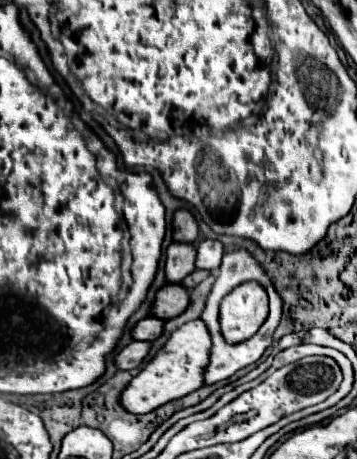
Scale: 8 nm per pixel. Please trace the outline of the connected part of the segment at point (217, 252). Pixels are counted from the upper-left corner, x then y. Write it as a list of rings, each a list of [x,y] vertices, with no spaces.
[[[204,240],[198,244],[196,268],[204,270],[218,270],[224,256],[224,244],[220,240]]]

